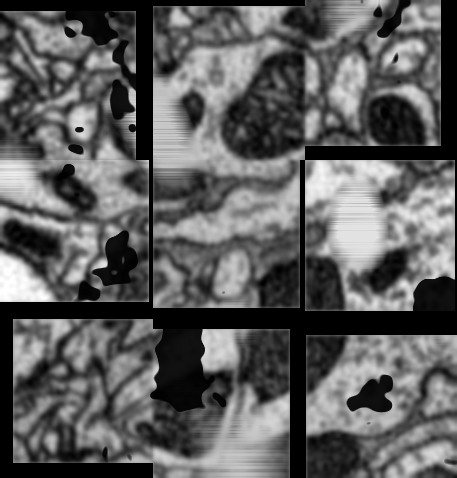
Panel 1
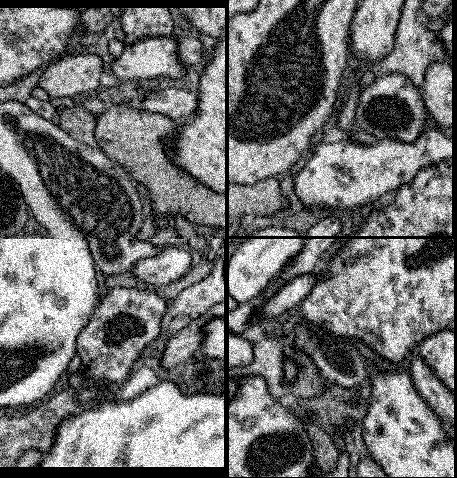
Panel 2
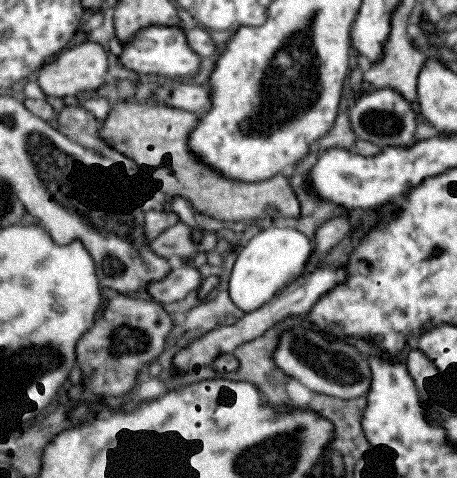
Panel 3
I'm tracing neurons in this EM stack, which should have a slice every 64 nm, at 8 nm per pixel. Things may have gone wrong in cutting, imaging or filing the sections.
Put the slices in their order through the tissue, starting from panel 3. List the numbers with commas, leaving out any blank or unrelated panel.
3, 2, 1

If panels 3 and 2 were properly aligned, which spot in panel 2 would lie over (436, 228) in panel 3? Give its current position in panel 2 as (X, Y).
(436, 218)

